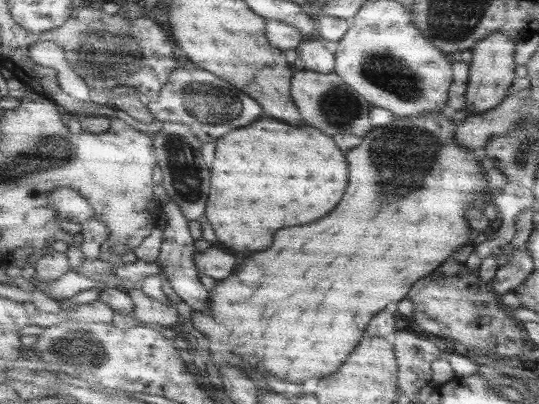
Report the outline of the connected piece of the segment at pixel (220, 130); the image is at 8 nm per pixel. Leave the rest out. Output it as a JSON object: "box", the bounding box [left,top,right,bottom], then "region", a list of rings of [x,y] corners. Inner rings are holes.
{"box":[147,67,263,143],"region":[[[195,67],[175,71],[171,75],[167,87],[163,87],[161,97],[155,103],[149,103],[147,107],[151,113],[151,119],[147,123],[161,121],[161,123],[189,125],[203,143],[217,141],[219,137],[227,135],[229,131],[233,131],[237,127],[247,127],[263,115],[263,109],[255,99],[251,99],[243,91],[235,89],[227,81],[215,77],[213,73],[195,69]]]}

